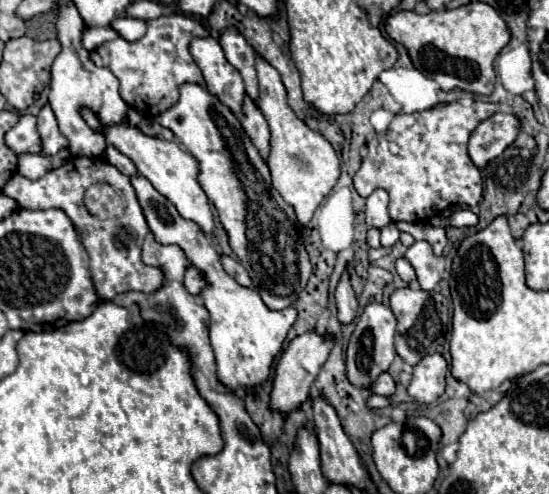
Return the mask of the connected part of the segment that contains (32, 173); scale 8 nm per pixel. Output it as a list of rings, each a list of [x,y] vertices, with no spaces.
[[[62,149],[56,155],[40,155],[40,153],[22,153],[18,155],[22,157],[18,163],[18,171],[28,177],[28,179],[40,179],[44,173],[48,173],[50,169],[56,169],[60,165],[64,165],[70,157],[68,149]]]

